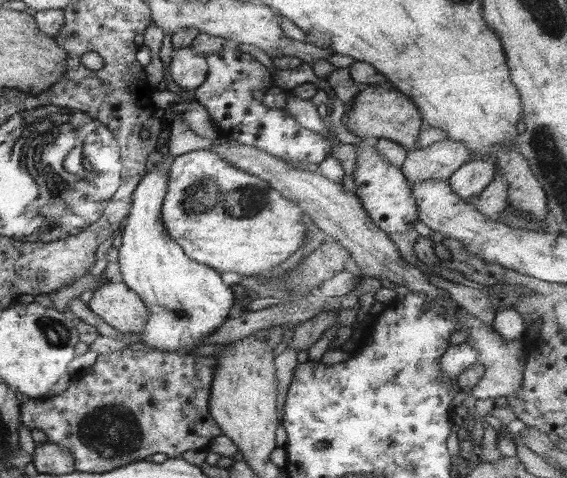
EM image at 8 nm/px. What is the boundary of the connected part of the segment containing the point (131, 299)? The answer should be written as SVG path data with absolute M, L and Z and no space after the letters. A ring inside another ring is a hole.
M108 282L98 287L88 303L88 308L107 325L122 333L136 333L145 330L146 321L150 319L148 309L140 296L131 291L124 283Z

